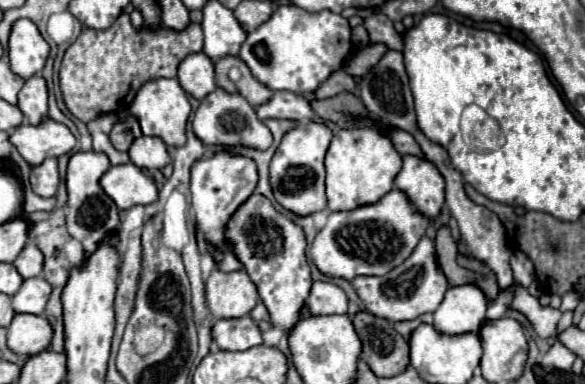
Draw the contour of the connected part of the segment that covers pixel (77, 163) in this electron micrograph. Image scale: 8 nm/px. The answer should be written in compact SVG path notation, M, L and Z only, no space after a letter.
M75 152L69 158L67 164L67 192L69 192L69 200L67 200L67 230L73 238L77 238L83 248L85 248L85 256L95 252L97 244L105 238L107 232L119 232L121 230L121 222L119 222L119 210L115 206L115 202L111 198L107 198L107 194L103 192L103 188L99 186L99 178L107 172L109 168L109 158L103 152Z

